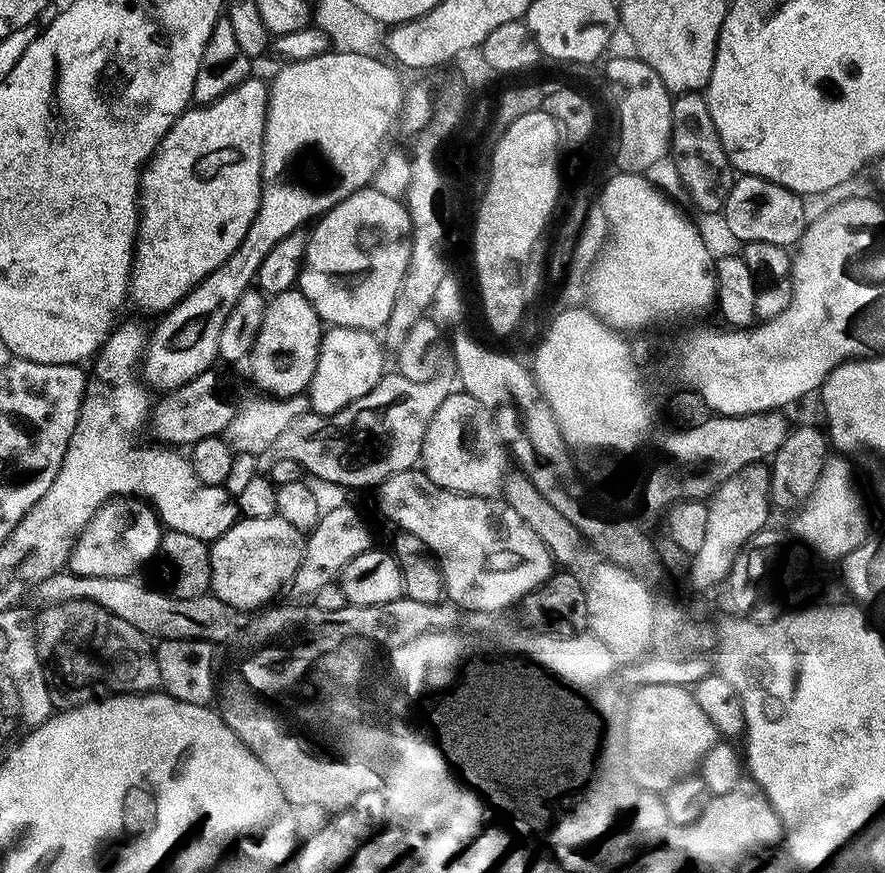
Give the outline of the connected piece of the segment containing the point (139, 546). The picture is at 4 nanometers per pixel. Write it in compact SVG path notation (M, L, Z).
M113 498L98 509L84 532L76 539L67 567L83 576L130 576L139 573L139 568L160 551L160 539L165 529L153 505L140 498Z

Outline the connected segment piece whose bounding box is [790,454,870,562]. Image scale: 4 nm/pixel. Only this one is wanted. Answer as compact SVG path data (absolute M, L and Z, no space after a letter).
M836 454L829 457L818 486L801 508L801 512L792 520L791 533L819 557L841 561L869 537L868 518L854 484L852 466Z

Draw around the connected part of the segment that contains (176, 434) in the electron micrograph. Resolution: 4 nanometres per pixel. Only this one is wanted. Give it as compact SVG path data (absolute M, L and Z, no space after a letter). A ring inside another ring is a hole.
M209 370L198 374L190 382L171 389L160 400L160 405L150 412L150 429L157 436L157 441L168 446L191 446L202 438L210 438L227 433L230 422L238 407L236 392L216 373Z

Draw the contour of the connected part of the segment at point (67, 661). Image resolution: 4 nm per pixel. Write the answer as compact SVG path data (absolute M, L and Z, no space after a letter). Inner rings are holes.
M93 600L62 602L53 608L43 609L42 615L44 618L42 616L38 622L38 636L50 661L50 688L54 693L57 709L77 708L79 704L88 704L91 700L105 696L139 694L161 687L160 667L153 641L148 633L128 622L126 618L120 618L116 612L103 608Z

